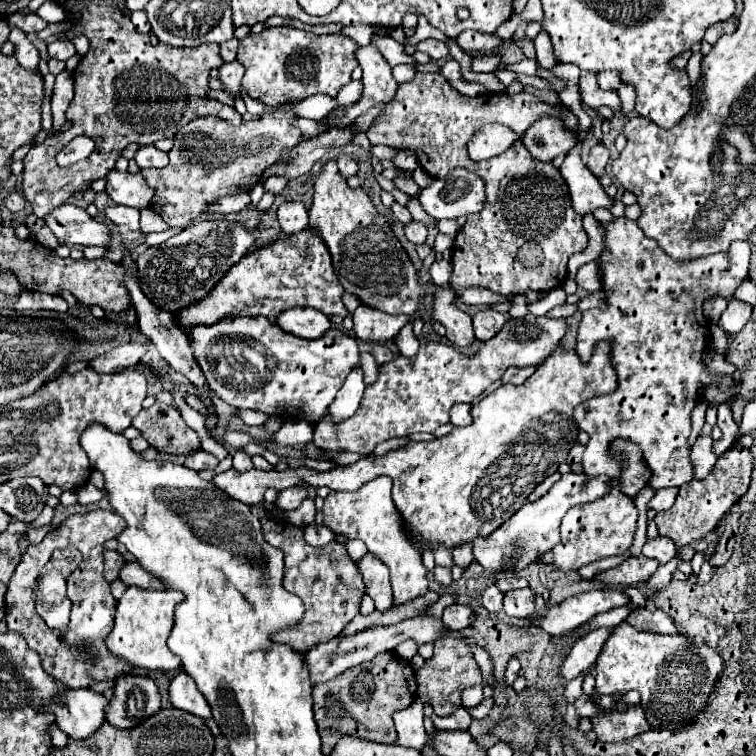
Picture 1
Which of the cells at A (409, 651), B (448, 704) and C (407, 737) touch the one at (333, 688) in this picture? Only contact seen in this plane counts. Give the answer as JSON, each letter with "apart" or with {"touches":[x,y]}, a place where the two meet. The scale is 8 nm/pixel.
{"A":{"touches":[400,657]},"B":{"touches":[416,684]},"C":{"touches":[393,719]}}

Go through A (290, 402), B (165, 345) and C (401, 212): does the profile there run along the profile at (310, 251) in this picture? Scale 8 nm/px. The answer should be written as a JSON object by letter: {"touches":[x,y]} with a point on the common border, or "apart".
{"A":{"touches":[232,317]},"B":{"touches":[180,325]},"C":"apart"}

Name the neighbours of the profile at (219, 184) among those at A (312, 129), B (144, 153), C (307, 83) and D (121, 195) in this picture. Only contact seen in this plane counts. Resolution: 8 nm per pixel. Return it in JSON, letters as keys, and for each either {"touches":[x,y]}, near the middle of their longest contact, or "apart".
{"A":{"touches":[298,128]},"B":{"touches":[159,166]},"C":{"touches":[284,103]},"D":{"touches":[149,186]}}

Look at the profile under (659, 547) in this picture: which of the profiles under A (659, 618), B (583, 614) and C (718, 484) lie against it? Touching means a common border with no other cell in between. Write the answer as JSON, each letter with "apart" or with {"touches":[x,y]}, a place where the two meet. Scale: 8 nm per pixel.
{"A":"apart","B":"apart","C":{"touches":[671,540]}}

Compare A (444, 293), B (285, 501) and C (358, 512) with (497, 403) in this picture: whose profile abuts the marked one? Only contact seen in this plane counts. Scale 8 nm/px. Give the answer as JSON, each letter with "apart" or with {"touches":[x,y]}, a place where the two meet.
{"A":"apart","B":{"touches":[289,487]},"C":{"touches":[393,504]}}

